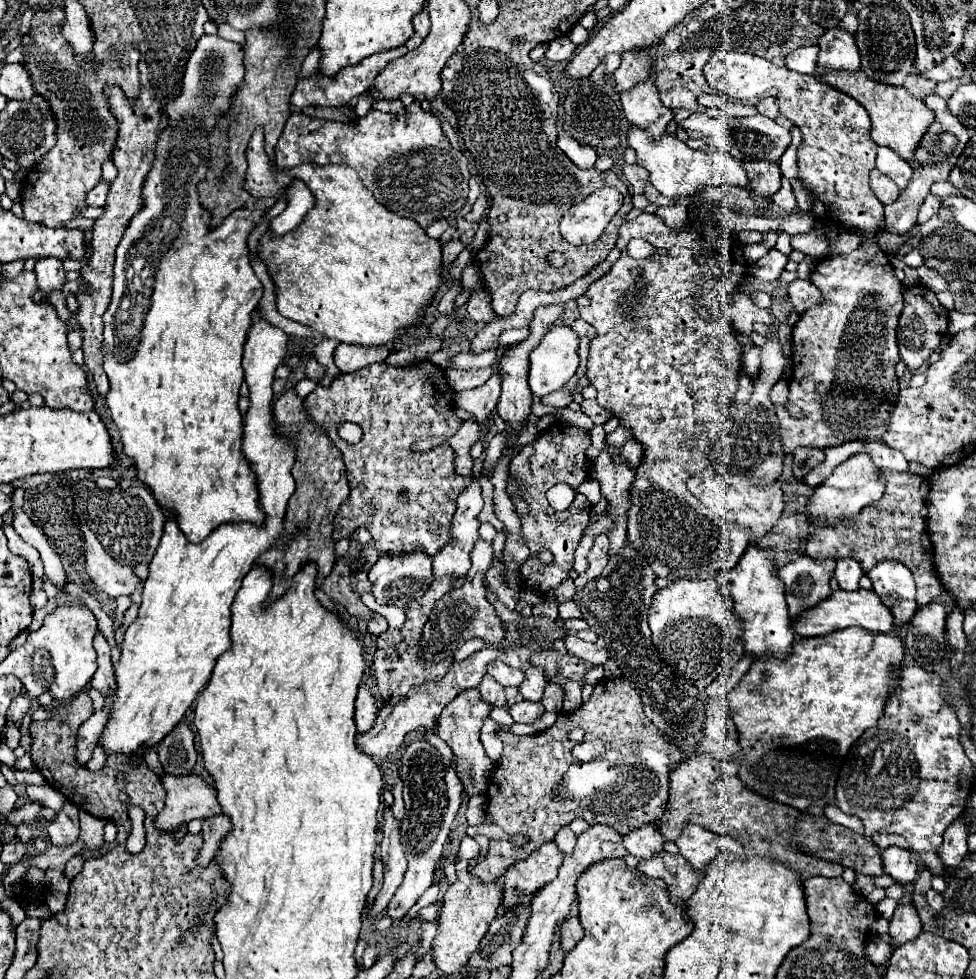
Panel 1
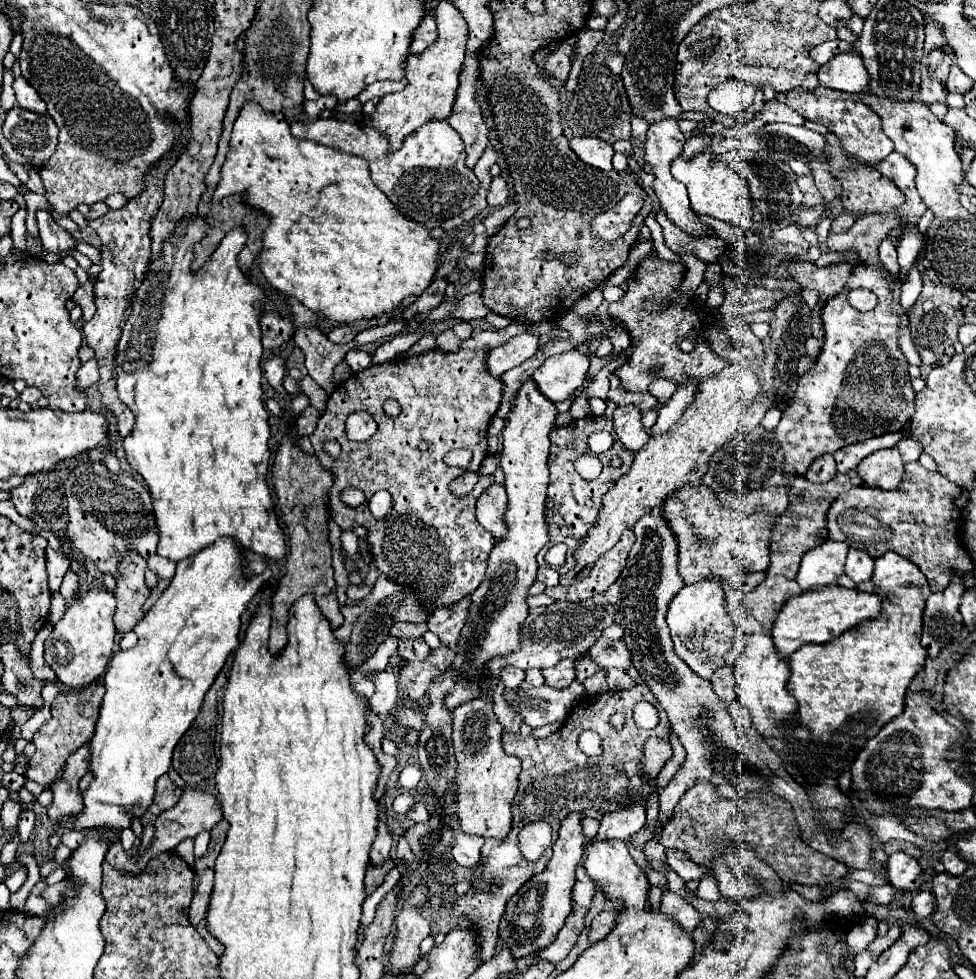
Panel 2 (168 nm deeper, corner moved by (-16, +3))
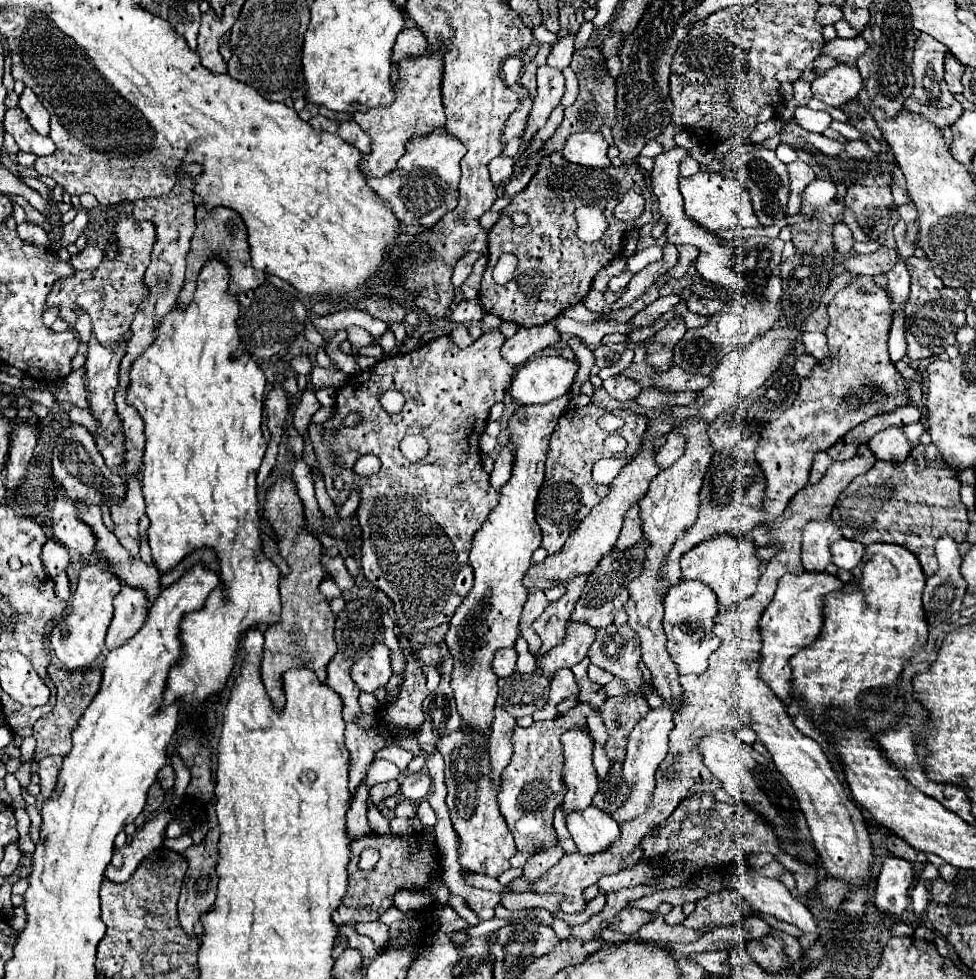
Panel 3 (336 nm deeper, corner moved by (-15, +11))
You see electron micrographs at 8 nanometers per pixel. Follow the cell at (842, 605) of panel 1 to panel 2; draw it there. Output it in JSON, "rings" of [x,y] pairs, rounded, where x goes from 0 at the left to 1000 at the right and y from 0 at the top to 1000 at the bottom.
{"rings":[[[852,598],[852,600],[832,604],[832,606],[820,606],[807,612],[793,634],[791,651],[799,669],[807,671],[824,657],[848,657],[857,653],[859,649],[871,645],[873,640],[889,632],[902,630],[902,626],[904,626],[904,612],[900,606],[887,606],[879,602]]]}

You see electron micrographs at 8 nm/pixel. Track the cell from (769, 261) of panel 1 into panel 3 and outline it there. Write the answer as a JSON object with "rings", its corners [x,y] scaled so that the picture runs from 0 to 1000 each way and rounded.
{"rings":[[[903,252],[897,258],[872,263],[864,271],[868,277],[876,281],[901,281],[901,279],[911,279],[919,267],[921,267],[921,260],[917,254]]]}

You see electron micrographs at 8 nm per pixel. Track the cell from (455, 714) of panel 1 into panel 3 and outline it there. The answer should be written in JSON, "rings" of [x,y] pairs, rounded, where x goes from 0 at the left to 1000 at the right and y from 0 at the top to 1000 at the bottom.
{"rings":[[[468,745],[462,751],[458,751],[456,755],[448,757],[448,767],[454,771],[454,777],[456,777],[456,802],[460,806],[458,824],[462,830],[464,847],[468,849],[468,855],[470,855],[472,890],[497,892],[501,896],[511,896],[515,890],[522,888],[522,877],[530,871],[530,867],[526,861],[526,853],[524,853],[519,841],[515,839],[515,832],[511,830],[509,806],[507,806],[507,802],[503,802],[503,796],[499,794],[499,785],[501,785],[499,761],[501,761],[501,753],[495,753],[493,749],[476,749],[476,747]]]}

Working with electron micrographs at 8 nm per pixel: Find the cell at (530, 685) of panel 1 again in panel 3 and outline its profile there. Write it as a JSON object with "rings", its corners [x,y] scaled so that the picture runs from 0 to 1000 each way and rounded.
{"rings":[[[597,634],[581,636],[581,655],[569,661],[565,665],[565,671],[554,673],[556,687],[567,689],[575,681],[587,681],[589,677],[593,677],[601,669],[606,657],[610,655],[610,647],[612,645]]]}

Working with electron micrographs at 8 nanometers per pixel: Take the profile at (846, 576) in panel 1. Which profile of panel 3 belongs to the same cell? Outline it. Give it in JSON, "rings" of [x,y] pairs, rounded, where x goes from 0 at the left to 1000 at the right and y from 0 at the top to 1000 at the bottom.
{"rings":[[[860,551],[856,555],[851,555],[851,571],[858,579],[862,581],[876,581],[882,571],[884,571],[886,559],[880,553],[872,553],[872,551]]]}

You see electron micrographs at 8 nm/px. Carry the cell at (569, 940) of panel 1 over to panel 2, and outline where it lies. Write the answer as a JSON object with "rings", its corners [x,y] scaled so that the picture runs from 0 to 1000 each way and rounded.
{"rings":[[[617,931],[617,933],[613,933],[607,939],[607,945],[605,945],[605,953],[602,953],[605,963],[609,965],[617,957],[621,957],[625,953],[625,949],[629,947],[629,941],[631,941],[631,933],[629,931]]]}

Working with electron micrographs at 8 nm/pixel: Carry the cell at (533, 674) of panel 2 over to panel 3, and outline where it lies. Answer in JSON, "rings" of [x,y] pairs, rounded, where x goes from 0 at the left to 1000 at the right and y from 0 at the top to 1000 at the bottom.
{"rings":[[[534,651],[530,653],[530,657],[528,657],[528,665],[530,665],[530,685],[546,687],[550,675],[548,675],[548,671],[542,667],[538,653],[534,653]]]}

